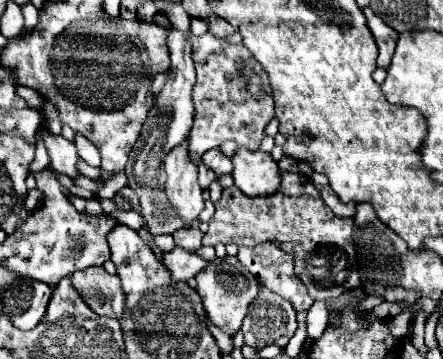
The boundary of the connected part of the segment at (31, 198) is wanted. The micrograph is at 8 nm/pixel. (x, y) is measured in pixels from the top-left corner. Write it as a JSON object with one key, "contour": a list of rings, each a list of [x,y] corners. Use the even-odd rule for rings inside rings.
{"contour":[[[38,189],[30,190],[26,196],[25,206],[30,212],[37,210],[44,200],[43,194]]]}

